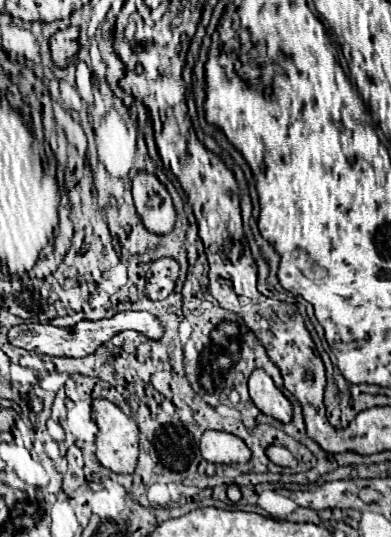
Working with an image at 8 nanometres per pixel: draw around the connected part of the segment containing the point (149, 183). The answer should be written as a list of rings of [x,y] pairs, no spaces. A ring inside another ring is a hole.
[[[138,172],[132,180],[132,196],[144,226],[154,234],[170,234],[176,212],[168,190],[154,174]]]

